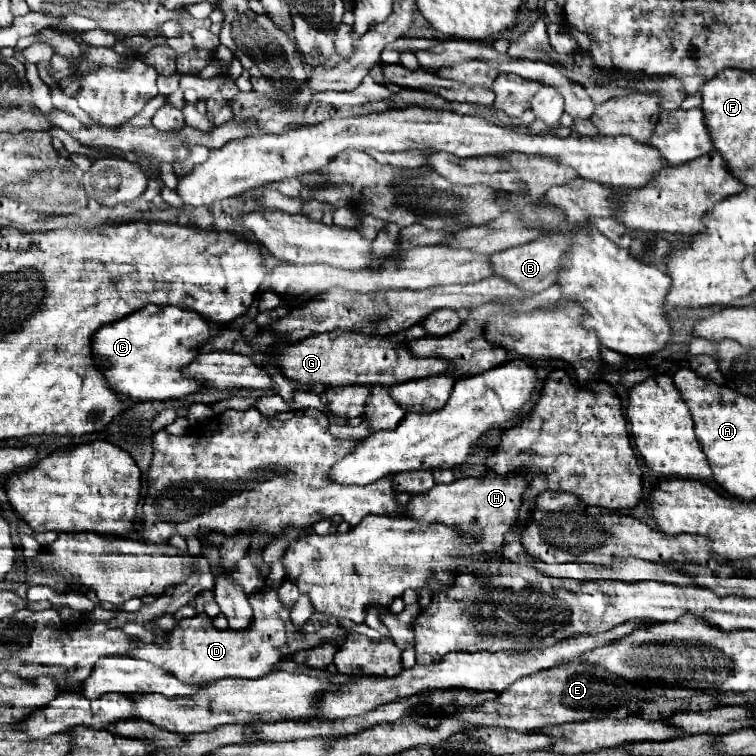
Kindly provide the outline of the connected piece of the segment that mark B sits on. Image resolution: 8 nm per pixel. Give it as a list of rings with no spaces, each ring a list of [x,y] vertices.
[[[544,236],[544,238],[536,238],[528,244],[522,246],[514,246],[502,252],[492,254],[492,270],[496,276],[512,282],[514,286],[518,286],[524,292],[532,292],[538,294],[542,290],[546,290],[548,286],[552,286],[556,282],[556,274],[558,274],[558,260],[562,258],[562,254],[568,250],[570,240],[566,236]]]

